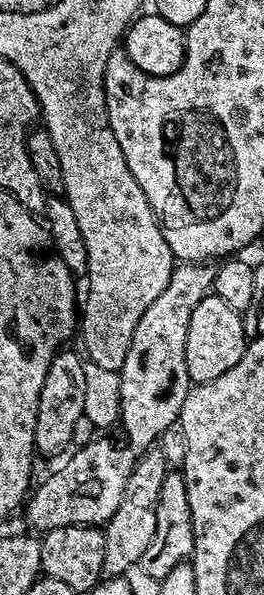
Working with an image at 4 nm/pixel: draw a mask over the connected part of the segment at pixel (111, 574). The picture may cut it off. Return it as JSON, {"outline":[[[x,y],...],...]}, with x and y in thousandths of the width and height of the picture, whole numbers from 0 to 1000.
{"outline":[[[580,753],[523,773],[489,800],[470,837],[424,872],[409,874],[394,892],[402,897],[394,951],[386,965],[398,973],[466,970],[481,958],[519,953],[561,924],[591,897],[591,850],[602,847],[606,820],[644,792],[625,766],[598,753]]]}

